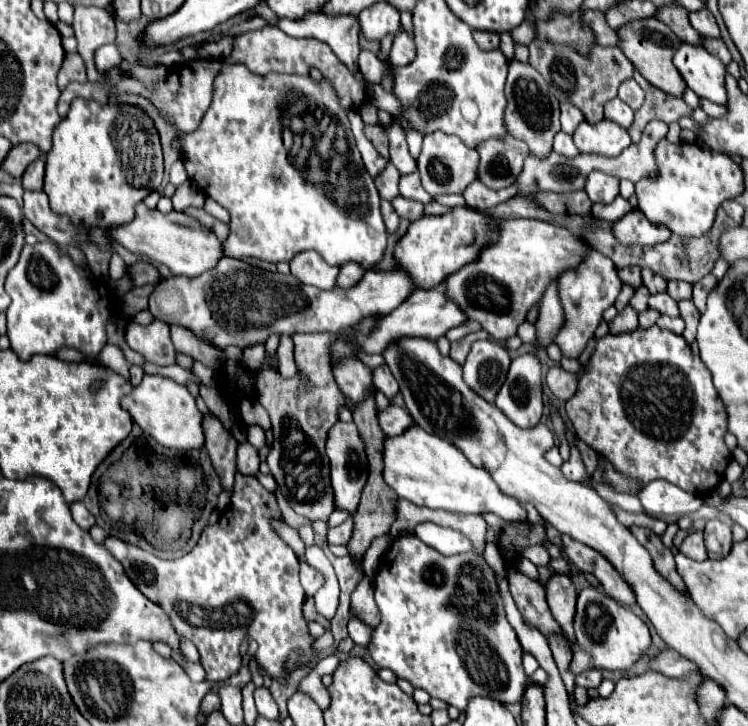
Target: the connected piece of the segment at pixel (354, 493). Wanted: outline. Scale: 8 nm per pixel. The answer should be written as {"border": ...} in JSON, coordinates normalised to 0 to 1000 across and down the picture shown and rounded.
{"border":[[[452,580],[439,599],[436,624],[441,629],[441,660],[444,660],[444,671],[447,671],[447,682],[449,682],[449,698],[473,707],[481,693],[481,679],[492,660],[489,618],[487,618],[487,607],[484,607],[476,585]]]}

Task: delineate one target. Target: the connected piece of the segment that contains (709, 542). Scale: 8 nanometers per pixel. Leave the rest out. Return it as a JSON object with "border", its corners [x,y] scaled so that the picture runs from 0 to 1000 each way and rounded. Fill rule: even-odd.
{"border":[[[947,718],[941,729],[941,748],[947,756],[947,770],[965,770],[979,756],[976,723],[965,718]]]}

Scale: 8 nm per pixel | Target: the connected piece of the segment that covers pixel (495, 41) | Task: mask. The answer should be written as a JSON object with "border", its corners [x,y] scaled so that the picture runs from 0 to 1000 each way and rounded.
{"border":[[[632,41],[634,56],[642,62],[642,67],[666,67],[668,62],[668,48],[662,44]]]}

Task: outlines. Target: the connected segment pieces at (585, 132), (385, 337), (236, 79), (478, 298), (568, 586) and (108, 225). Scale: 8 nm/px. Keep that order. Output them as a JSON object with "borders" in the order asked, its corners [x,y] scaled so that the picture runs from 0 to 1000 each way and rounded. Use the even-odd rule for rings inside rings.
{"borders":[[[[805,164],[802,169],[778,167],[767,180],[767,197],[775,211],[824,216],[842,200],[842,189],[834,175],[813,164]]],[[[588,390],[578,398],[556,398],[556,404],[551,404],[551,409],[545,409],[545,415],[540,415],[540,420],[535,420],[535,426],[527,426],[521,434],[513,434],[505,442],[505,450],[500,453],[497,461],[487,464],[476,456],[476,467],[489,486],[511,486],[513,478],[519,478],[524,470],[532,470],[535,464],[586,467],[586,464],[596,461],[596,456],[602,456],[612,448],[620,448],[623,442],[626,442],[626,437],[618,431],[618,426],[596,406],[596,390]]],[[[326,90],[297,95],[286,117],[283,145],[267,175],[241,186],[241,197],[251,247],[262,252],[275,271],[307,291],[307,326],[299,332],[305,354],[342,354],[372,362],[388,360],[396,348],[420,343],[439,365],[457,368],[476,362],[487,373],[500,371],[513,354],[519,326],[508,296],[508,271],[500,247],[484,227],[463,153],[449,142],[444,117],[433,109],[430,114],[420,114],[417,106],[390,106],[380,101],[348,106],[332,101]],[[460,271],[465,271],[465,280],[457,280]]],[[[668,302],[668,332],[647,343],[639,360],[596,384],[599,406],[663,470],[676,470],[690,461],[706,426],[722,417],[730,395],[754,373],[770,371],[781,360],[781,335],[770,321],[733,304]]],[[[743,789],[730,806],[730,825],[741,853],[746,855],[757,880],[767,888],[767,844],[770,844],[770,811],[759,792]]],[[[102,136],[88,158],[88,164],[72,178],[70,205],[61,211],[61,244],[59,244],[59,266],[67,274],[67,285],[75,296],[88,296],[99,310],[110,310],[123,315],[150,315],[158,310],[168,310],[179,299],[179,285],[198,266],[203,266],[217,252],[217,202],[211,191],[211,180],[201,161],[193,158],[184,147],[176,145],[128,145],[128,139]],[[190,156],[187,164],[168,161]]]]}

